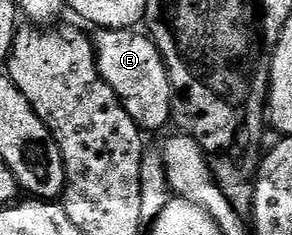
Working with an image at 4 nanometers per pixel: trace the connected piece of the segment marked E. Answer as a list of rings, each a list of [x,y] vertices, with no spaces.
[[[97,28],[92,35],[96,62],[104,81],[118,95],[136,125],[145,132],[156,131],[171,120],[172,85],[157,45],[147,34],[136,32],[140,31]]]

